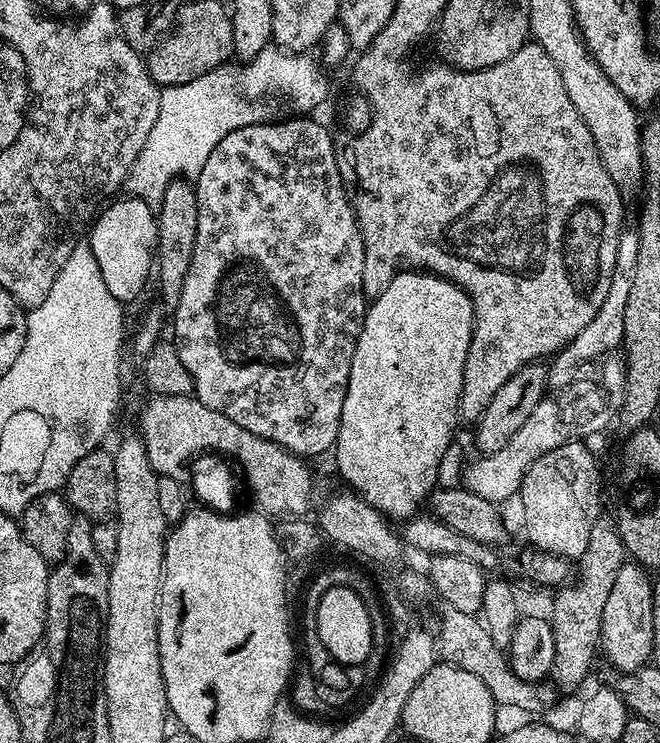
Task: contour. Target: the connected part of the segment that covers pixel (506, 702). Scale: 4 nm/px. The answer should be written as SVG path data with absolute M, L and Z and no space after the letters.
M450 607L443 609L438 631L438 652L447 663L462 670L470 670L474 678L479 678L490 690L501 709L517 708L520 712L544 712L556 704L557 689L551 683L527 684L518 674L514 674L505 651L495 644L487 628L476 616L462 614L462 610Z

